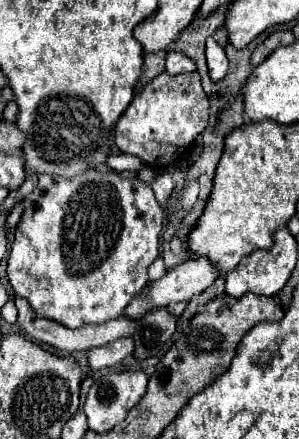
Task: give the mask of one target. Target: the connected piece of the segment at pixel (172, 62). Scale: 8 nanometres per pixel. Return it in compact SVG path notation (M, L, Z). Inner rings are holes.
M168 52L166 54L166 72L172 76L184 74L184 72L196 72L196 64L180 52Z

